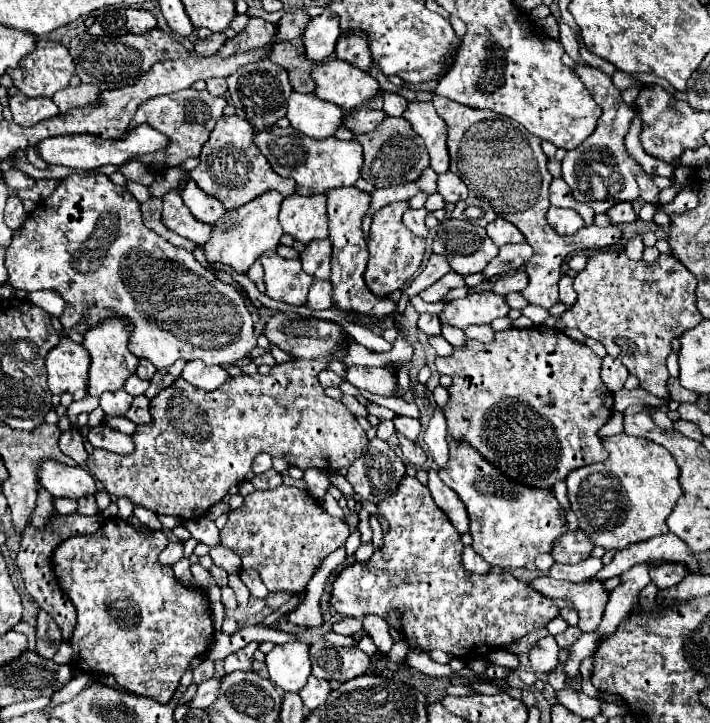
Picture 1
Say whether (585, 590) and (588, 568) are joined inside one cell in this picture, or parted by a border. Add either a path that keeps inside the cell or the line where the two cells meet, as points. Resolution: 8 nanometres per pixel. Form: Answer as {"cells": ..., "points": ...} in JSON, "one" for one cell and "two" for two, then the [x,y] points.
{"cells":"two","points":[[547,574],[550,577],[553,577],[554,579],[569,581],[572,583],[579,583],[580,581],[595,578]]}

